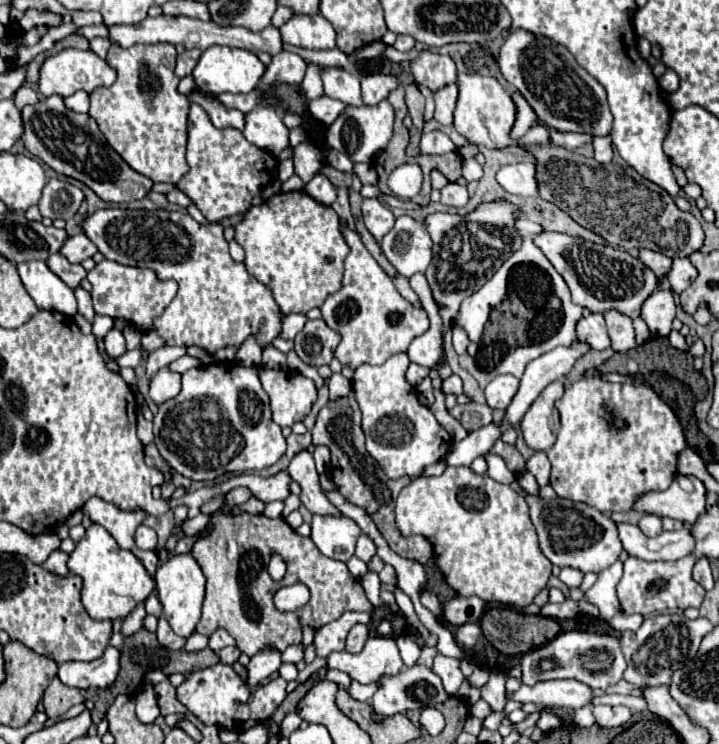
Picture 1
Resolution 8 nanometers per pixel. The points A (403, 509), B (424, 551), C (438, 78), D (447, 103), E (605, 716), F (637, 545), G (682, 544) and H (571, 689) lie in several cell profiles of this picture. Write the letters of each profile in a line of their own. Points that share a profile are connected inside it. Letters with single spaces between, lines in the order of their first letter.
A
B
C
D
E
F G
H

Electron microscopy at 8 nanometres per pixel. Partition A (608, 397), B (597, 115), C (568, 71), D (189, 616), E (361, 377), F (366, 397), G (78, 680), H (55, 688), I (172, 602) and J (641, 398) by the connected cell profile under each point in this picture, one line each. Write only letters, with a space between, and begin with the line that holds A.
A J
B C
D I
E F
G
H

